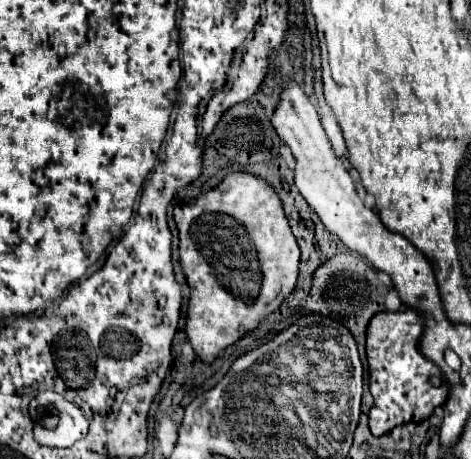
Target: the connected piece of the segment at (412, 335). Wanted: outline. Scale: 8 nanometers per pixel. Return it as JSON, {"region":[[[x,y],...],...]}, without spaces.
{"region":[[[411,307],[405,311],[381,311],[367,327],[369,389],[375,405],[369,411],[369,429],[373,435],[385,435],[395,425],[427,419],[435,407],[441,407],[449,395],[449,383],[441,369],[423,357],[419,339],[423,335],[423,315]]]}

